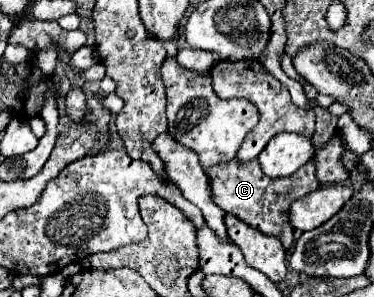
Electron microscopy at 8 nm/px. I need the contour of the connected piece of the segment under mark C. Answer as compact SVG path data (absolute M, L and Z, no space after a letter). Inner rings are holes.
M232 159L232 161L218 163L210 169L206 169L206 177L208 177L208 183L210 183L212 201L222 211L236 215L238 219L242 219L244 223L256 227L258 231L262 231L266 235L278 237L284 243L286 251L290 251L292 245L294 245L294 229L288 223L290 203L308 195L308 193L312 193L314 189L318 189L312 161L308 161L304 167L300 167L290 177L270 179L262 173L258 159L252 159L252 161L246 161L246 163ZM284 221L286 221L286 229L284 229ZM282 233L284 233L284 237L280 237Z

